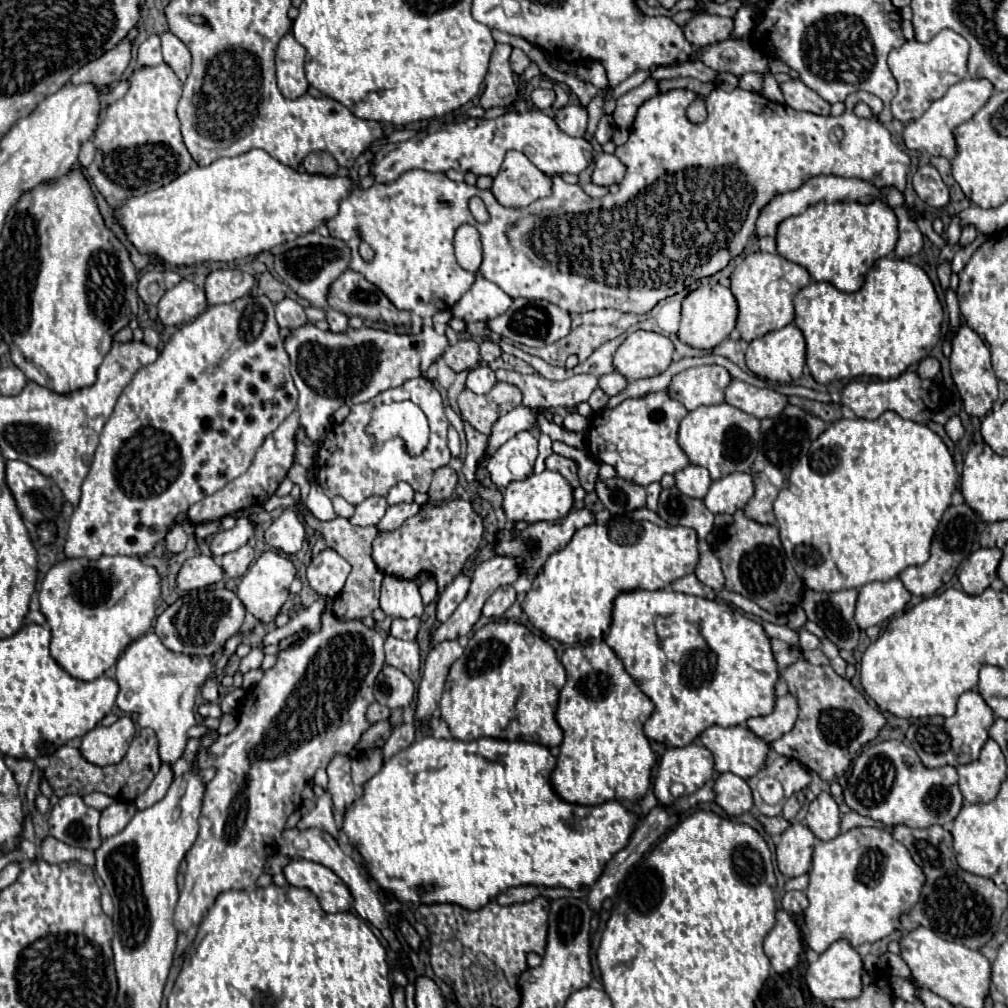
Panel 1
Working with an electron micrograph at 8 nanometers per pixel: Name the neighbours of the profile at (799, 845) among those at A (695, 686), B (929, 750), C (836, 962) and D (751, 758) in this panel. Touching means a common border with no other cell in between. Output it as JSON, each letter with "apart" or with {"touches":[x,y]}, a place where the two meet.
{"A":"apart","B":"apart","C":"apart","D":"apart"}

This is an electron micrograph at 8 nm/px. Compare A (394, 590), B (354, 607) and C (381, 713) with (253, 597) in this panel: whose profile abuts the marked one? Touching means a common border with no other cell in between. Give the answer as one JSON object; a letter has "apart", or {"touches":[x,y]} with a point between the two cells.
{"A":"apart","B":"apart","C":"apart"}

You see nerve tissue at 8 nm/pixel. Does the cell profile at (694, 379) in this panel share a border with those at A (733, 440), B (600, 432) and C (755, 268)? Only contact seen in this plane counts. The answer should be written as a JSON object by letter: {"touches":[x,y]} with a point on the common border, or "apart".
{"A":{"touches":[705,405]},"B":{"touches":[676,400]},"C":"apart"}

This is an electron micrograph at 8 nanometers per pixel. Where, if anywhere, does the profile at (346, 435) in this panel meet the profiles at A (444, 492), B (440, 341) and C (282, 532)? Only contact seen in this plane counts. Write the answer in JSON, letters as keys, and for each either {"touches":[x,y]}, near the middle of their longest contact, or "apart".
{"A":{"touches":[432,476]},"B":{"touches":[399,386]},"C":"apart"}

